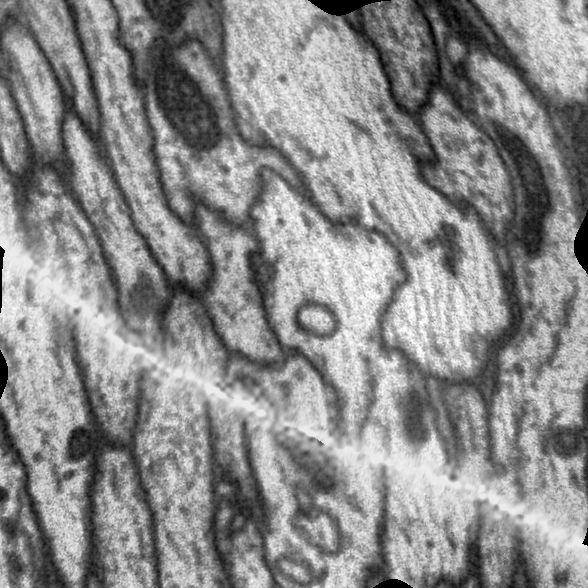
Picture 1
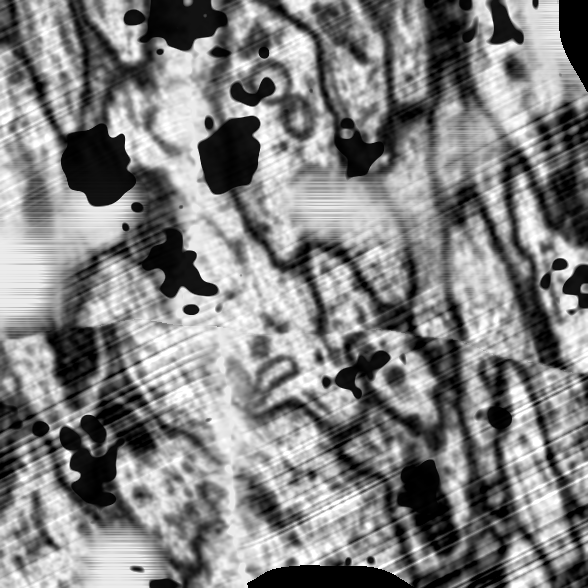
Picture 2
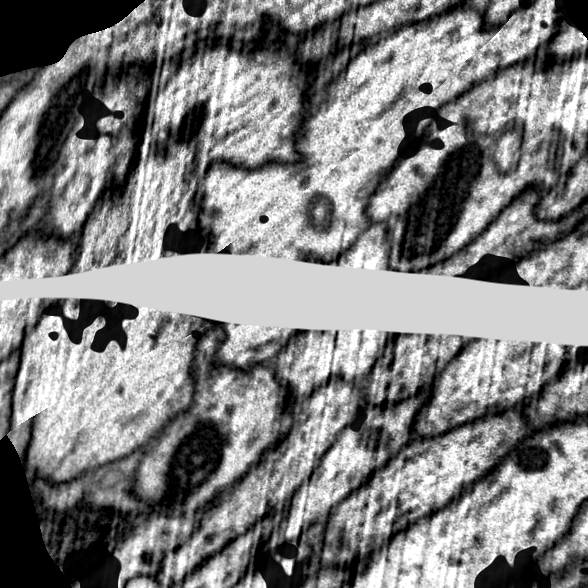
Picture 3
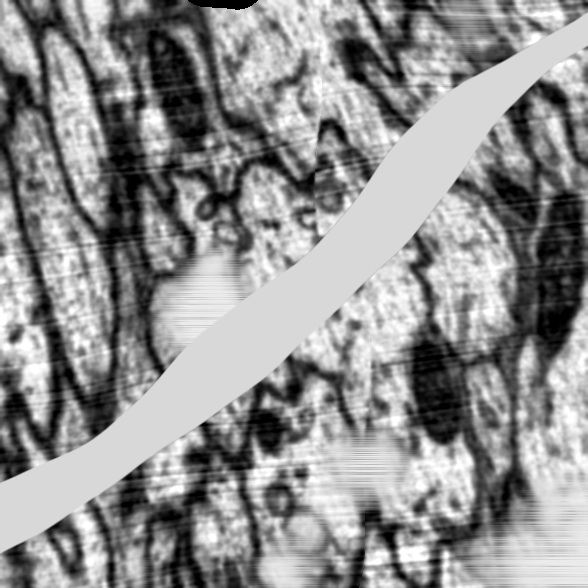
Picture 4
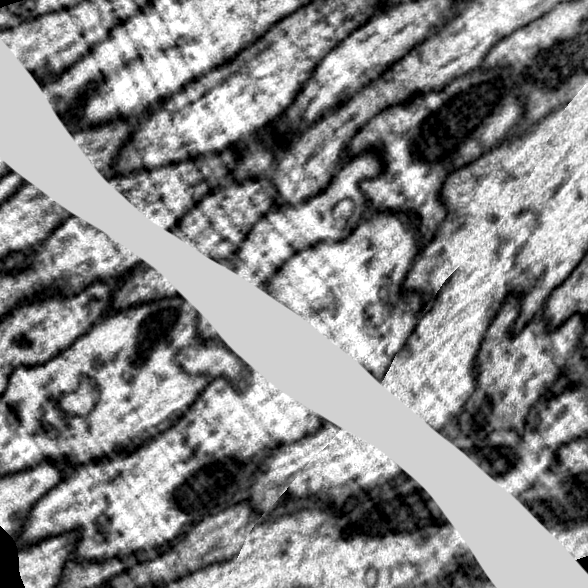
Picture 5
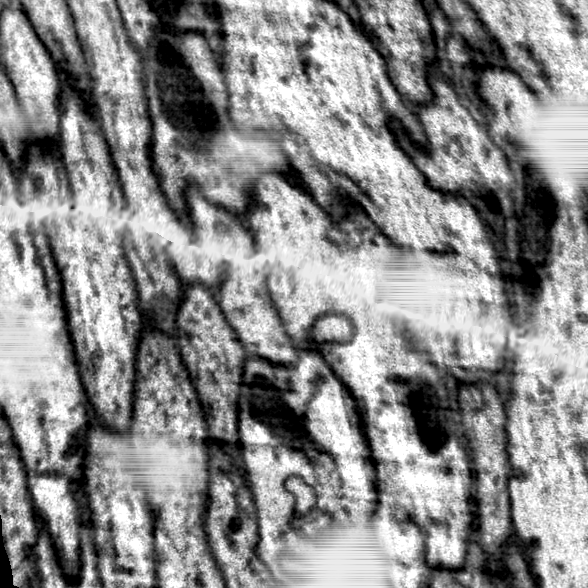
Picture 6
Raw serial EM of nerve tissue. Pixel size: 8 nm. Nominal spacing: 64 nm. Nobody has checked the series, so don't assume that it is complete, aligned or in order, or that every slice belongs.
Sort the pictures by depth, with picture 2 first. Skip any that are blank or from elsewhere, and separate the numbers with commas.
2, 4, 5, 6, 1, 3

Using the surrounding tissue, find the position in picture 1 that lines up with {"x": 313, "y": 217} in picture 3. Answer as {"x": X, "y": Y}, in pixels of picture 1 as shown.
{"x": 314, "y": 309}

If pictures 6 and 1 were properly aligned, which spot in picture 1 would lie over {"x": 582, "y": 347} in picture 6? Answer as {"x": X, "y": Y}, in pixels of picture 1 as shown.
{"x": 580, "y": 340}

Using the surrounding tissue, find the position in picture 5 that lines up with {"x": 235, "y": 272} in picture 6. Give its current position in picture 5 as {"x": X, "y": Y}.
{"x": 292, "y": 223}

